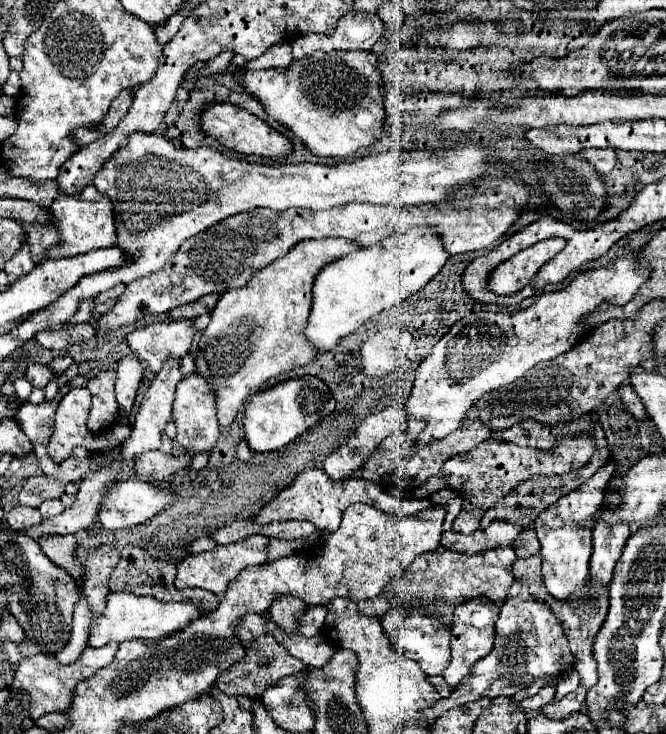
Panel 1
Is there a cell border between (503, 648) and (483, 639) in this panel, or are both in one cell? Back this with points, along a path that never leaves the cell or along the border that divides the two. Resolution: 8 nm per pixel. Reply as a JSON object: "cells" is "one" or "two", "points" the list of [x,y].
{"cells":"two","points":[[465,680],[474,664],[477,664],[478,660],[487,656],[493,648],[494,638],[496,638],[496,620],[499,615],[497,609]]}

